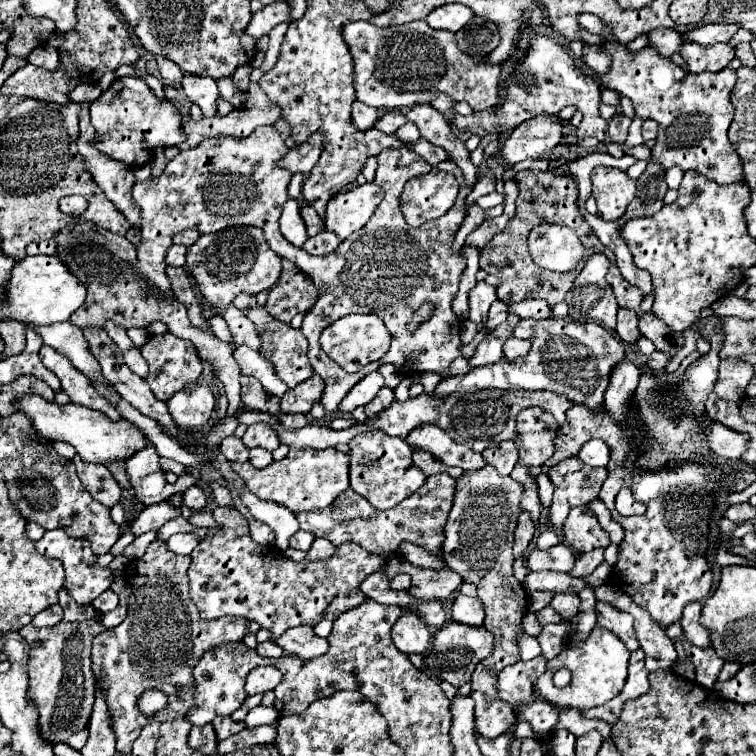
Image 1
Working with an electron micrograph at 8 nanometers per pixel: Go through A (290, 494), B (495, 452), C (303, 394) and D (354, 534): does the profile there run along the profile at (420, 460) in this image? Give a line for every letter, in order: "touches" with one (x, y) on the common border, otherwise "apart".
A: apart
B: apart
C: apart
D: touches (444, 473)

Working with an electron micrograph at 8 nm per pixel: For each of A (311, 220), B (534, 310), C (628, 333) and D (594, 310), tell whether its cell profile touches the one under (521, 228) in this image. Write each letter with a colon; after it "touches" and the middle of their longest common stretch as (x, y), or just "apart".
A: apart
B: touches (532, 298)
C: touches (630, 308)
D: touches (606, 274)

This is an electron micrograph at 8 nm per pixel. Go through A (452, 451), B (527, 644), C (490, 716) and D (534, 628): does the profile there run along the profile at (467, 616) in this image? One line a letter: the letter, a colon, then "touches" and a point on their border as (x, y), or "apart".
A: apart
B: apart
C: touches (483, 608)
D: apart

